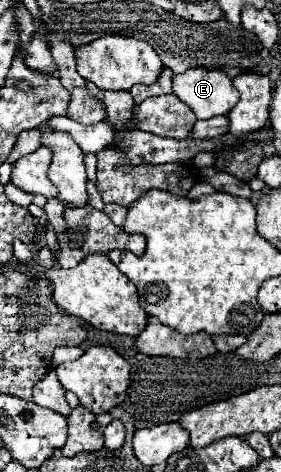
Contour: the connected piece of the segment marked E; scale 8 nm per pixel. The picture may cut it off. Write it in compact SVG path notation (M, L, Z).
M203 67L173 75L173 93L191 107L197 119L227 115L239 99L237 89L223 71Z

